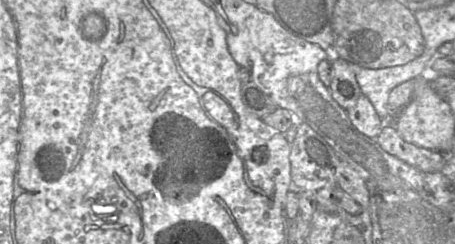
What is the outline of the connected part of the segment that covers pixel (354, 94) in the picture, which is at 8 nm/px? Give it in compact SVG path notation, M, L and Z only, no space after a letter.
M334 57L331 61L331 82L329 85L333 99L345 110L353 107L362 95L355 74L348 61Z

